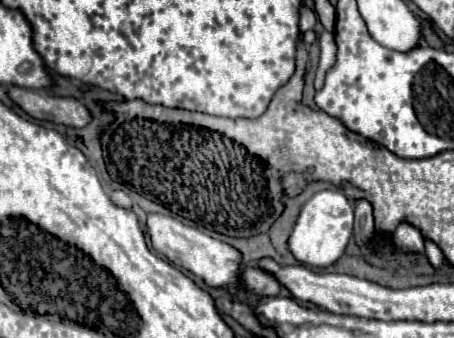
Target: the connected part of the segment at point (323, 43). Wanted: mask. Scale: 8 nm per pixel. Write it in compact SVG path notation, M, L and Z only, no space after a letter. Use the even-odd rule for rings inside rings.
M323 31L319 35L319 47L321 47L321 57L319 57L319 69L317 69L317 75L315 75L315 89L319 91L323 87L323 81L325 81L325 73L327 69L333 65L335 61L335 41L333 41L333 33L329 31Z

